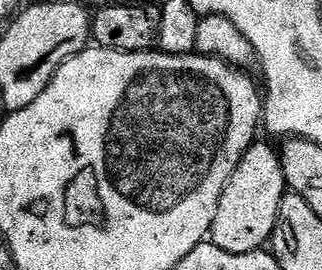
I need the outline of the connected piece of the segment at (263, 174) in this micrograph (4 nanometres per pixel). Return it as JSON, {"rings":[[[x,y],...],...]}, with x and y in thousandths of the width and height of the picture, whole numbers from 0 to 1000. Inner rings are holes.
{"rings":[[[798,522],[739,596],[739,626],[702,670],[689,730],[677,744],[677,789],[665,789],[652,896],[702,937],[776,937],[804,930],[845,881],[845,852],[863,819],[863,759],[888,715],[882,596],[866,556],[832,530]]]}

